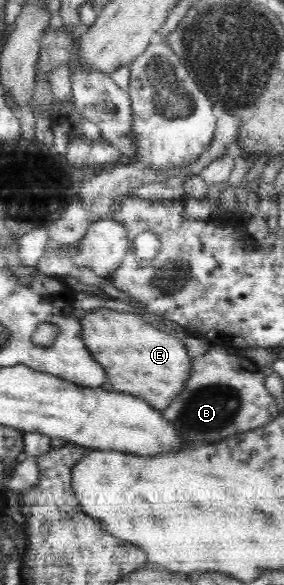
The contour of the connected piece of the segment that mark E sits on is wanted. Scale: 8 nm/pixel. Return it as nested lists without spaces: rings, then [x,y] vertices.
[[[99,308],[78,319],[83,329],[83,341],[91,357],[106,373],[107,384],[117,392],[147,400],[161,412],[184,390],[191,377],[194,358],[190,358],[182,341],[144,322],[141,315]]]

